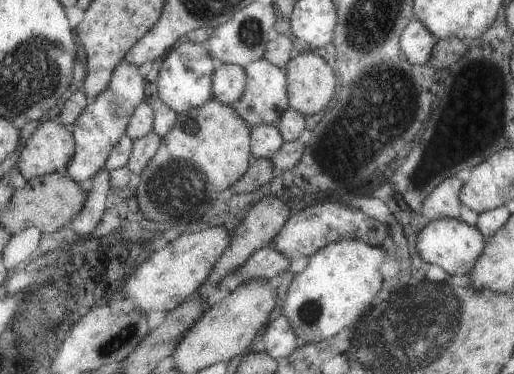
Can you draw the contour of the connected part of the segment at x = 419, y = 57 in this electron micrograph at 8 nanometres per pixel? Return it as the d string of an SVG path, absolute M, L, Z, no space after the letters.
M410 20L401 31L399 50L408 63L423 64L430 57L432 47L438 40L418 20Z

